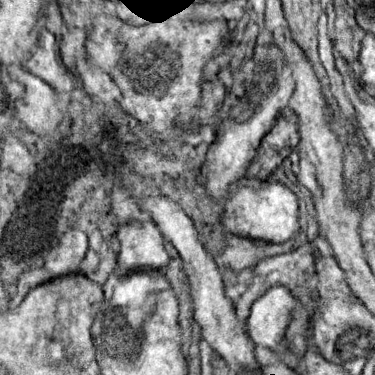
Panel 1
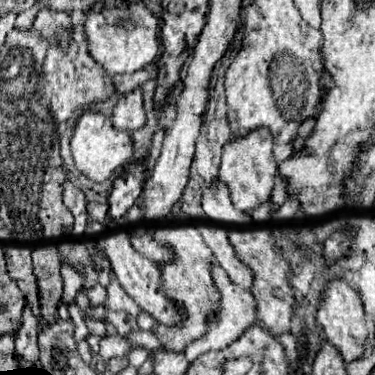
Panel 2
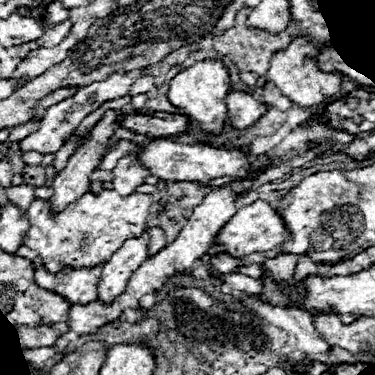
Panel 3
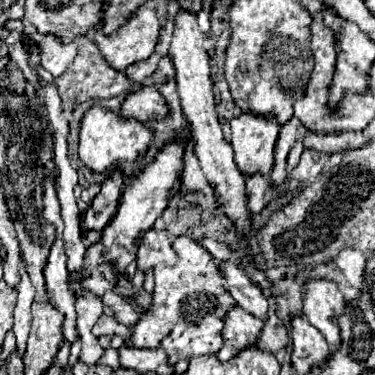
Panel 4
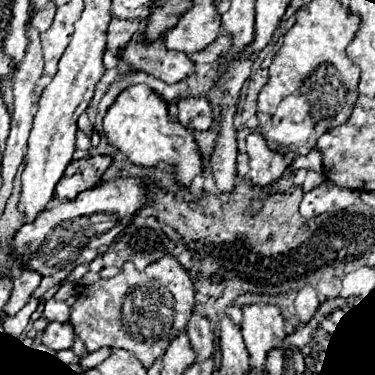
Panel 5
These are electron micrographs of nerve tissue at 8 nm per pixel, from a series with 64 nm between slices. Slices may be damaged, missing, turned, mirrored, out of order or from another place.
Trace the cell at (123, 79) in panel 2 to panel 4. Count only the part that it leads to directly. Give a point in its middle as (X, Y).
(145, 69)

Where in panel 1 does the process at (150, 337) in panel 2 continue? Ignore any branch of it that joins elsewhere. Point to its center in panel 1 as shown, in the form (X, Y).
(251, 29)

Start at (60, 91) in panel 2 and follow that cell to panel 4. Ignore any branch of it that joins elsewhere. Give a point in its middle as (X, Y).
(90, 78)

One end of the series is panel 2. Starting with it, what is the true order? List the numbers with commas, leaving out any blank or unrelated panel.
2, 3, 4, 1, 5

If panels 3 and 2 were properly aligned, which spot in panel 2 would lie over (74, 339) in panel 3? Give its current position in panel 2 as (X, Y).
(290, 345)

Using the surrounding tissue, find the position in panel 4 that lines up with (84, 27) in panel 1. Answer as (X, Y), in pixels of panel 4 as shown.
(261, 359)

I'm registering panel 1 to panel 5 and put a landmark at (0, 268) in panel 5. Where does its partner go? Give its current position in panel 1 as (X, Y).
(299, 19)

